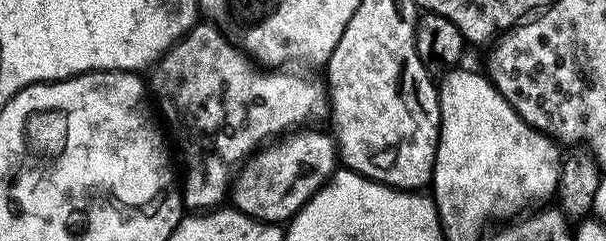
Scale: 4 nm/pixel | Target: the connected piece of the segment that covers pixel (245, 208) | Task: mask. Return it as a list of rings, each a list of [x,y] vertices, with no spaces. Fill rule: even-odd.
[[[298,130],[279,139],[271,146],[256,152],[241,165],[232,184],[233,207],[237,211],[254,220],[264,220],[268,224],[289,221],[334,175],[336,141],[333,135],[302,131],[306,130]]]

